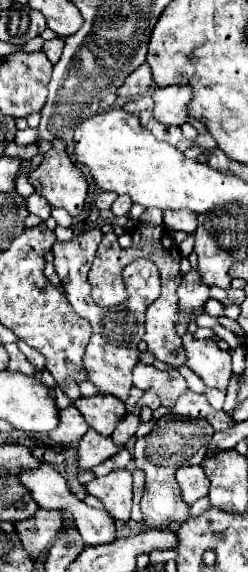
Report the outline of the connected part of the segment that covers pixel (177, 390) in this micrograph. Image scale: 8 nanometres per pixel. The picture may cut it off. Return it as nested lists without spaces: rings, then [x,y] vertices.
[[[137,364],[137,368],[133,370],[133,384],[141,390],[155,392],[165,408],[173,408],[177,398],[189,390],[187,382],[181,378],[177,370],[163,372],[155,366],[145,364]]]

